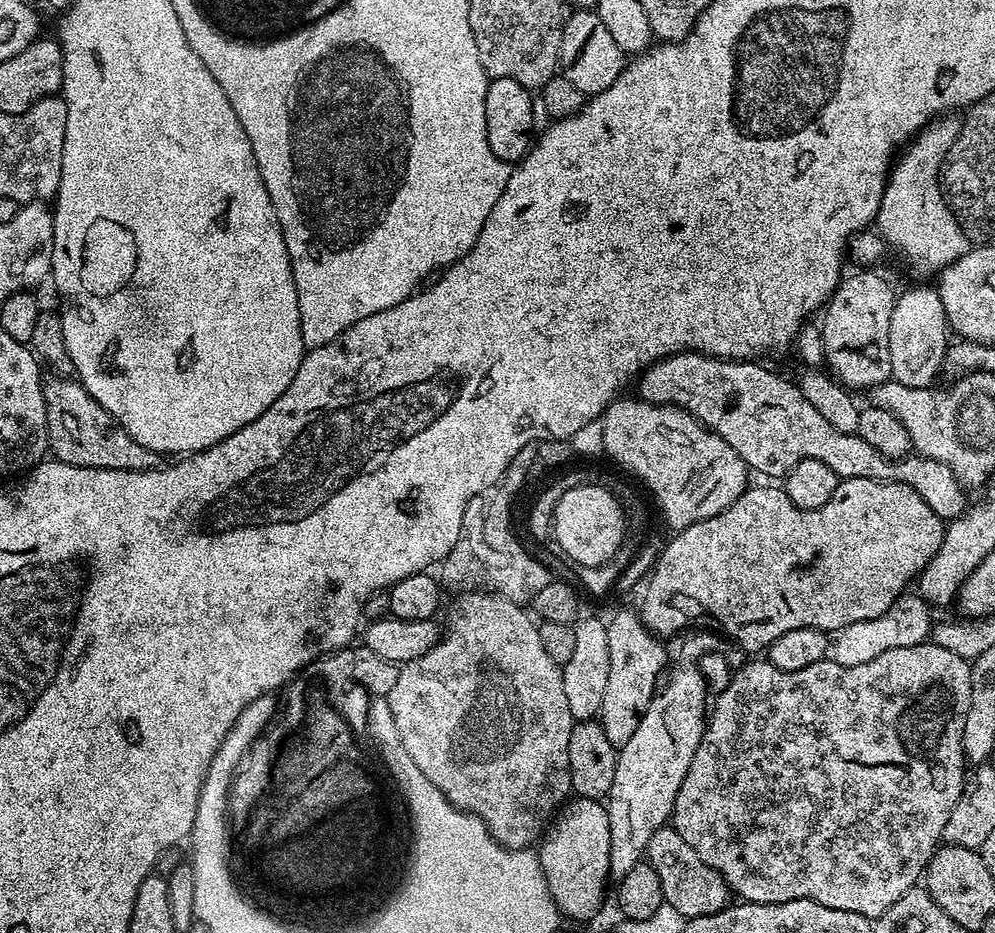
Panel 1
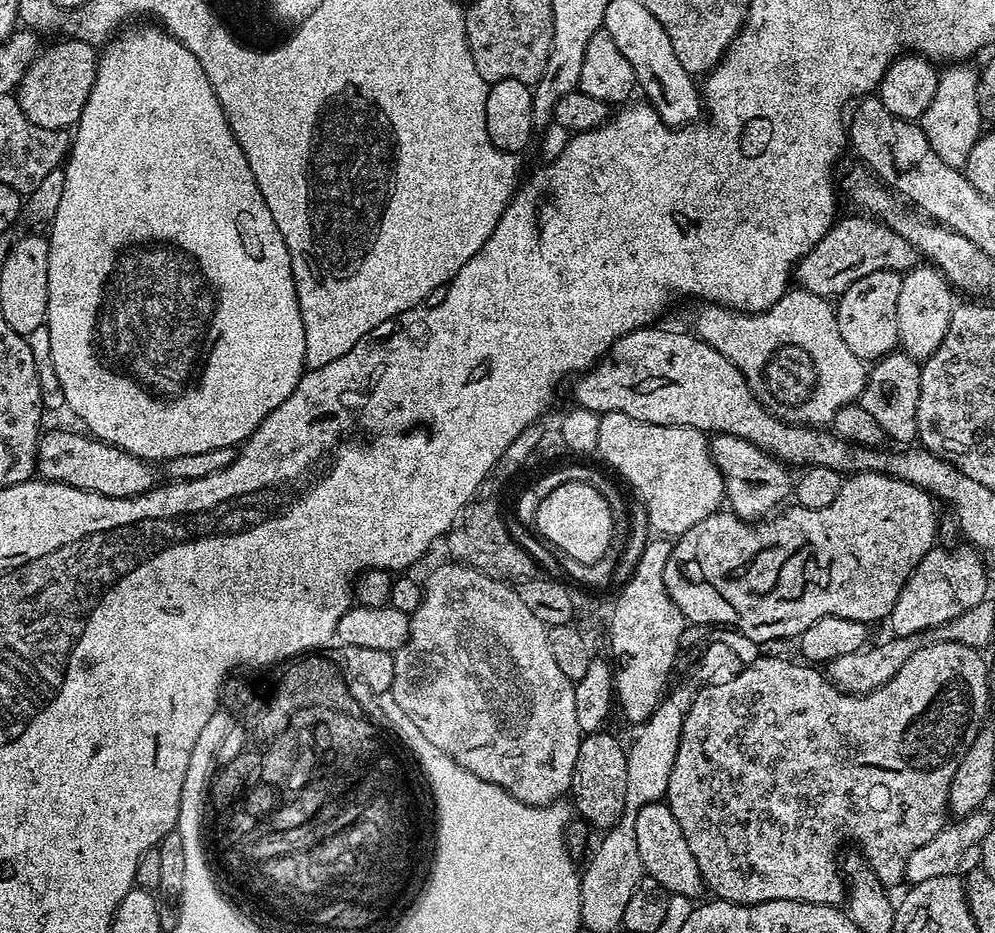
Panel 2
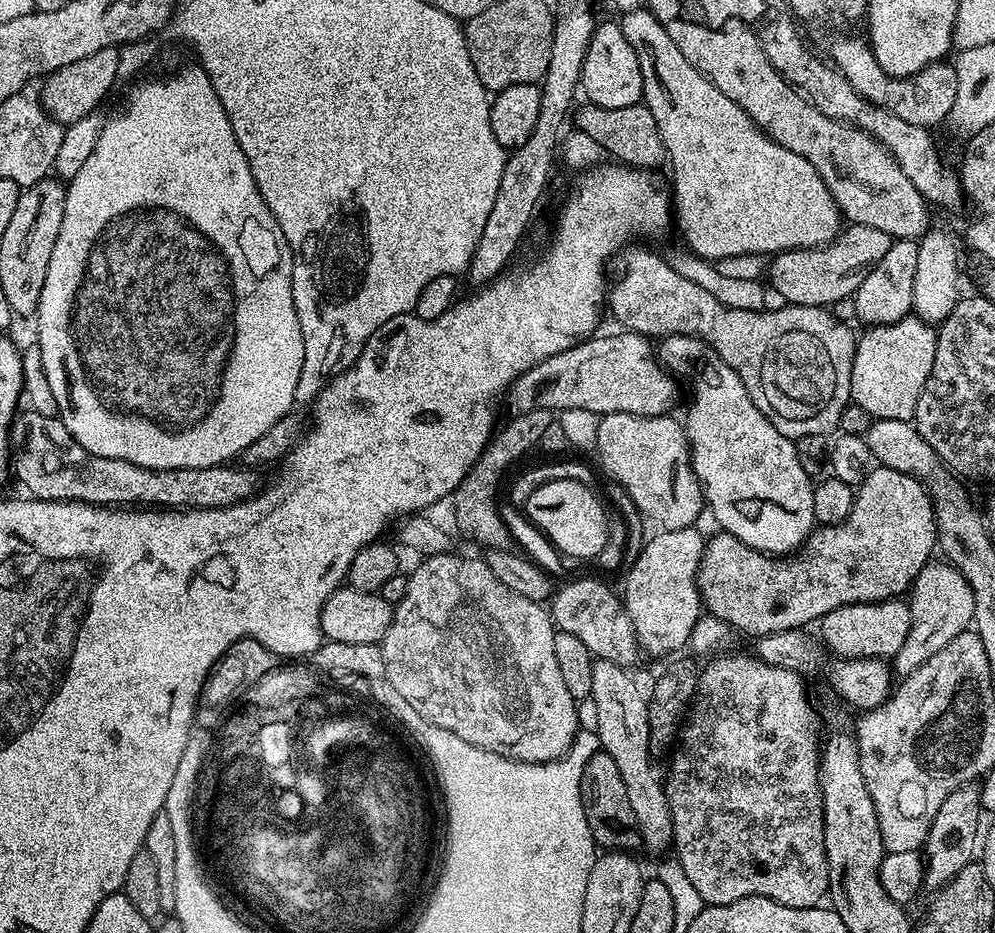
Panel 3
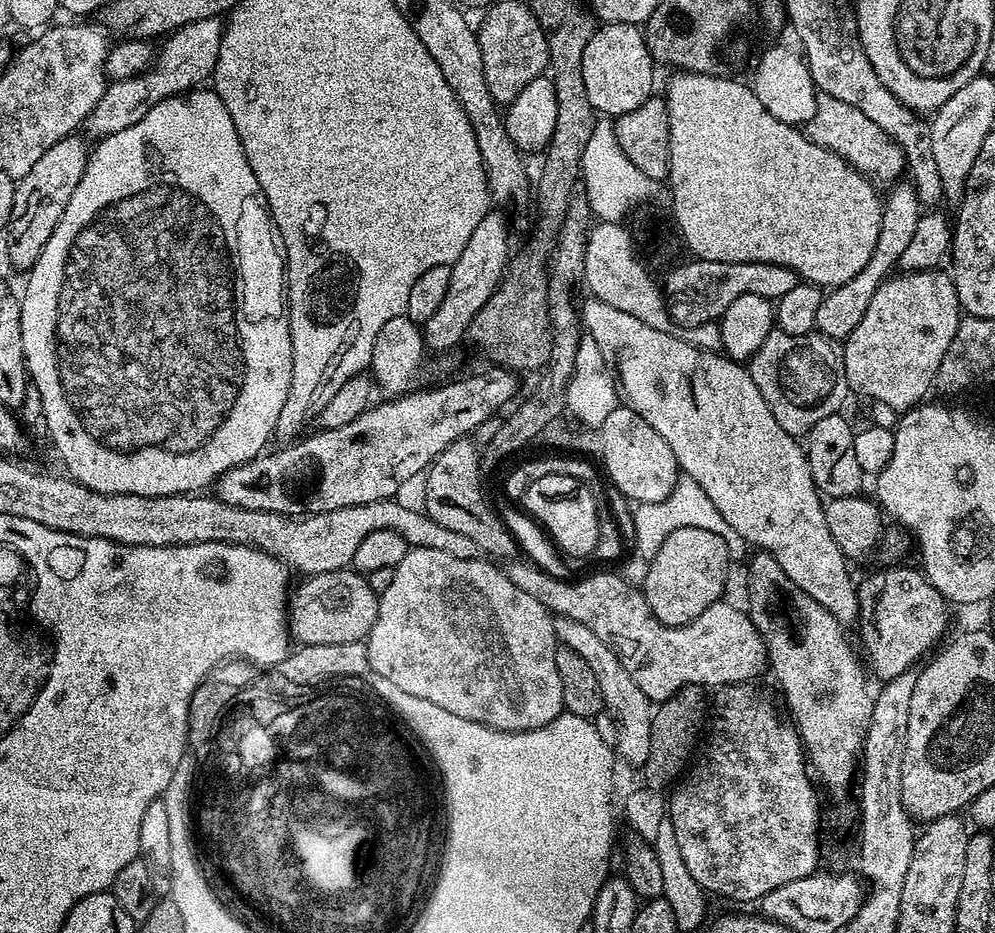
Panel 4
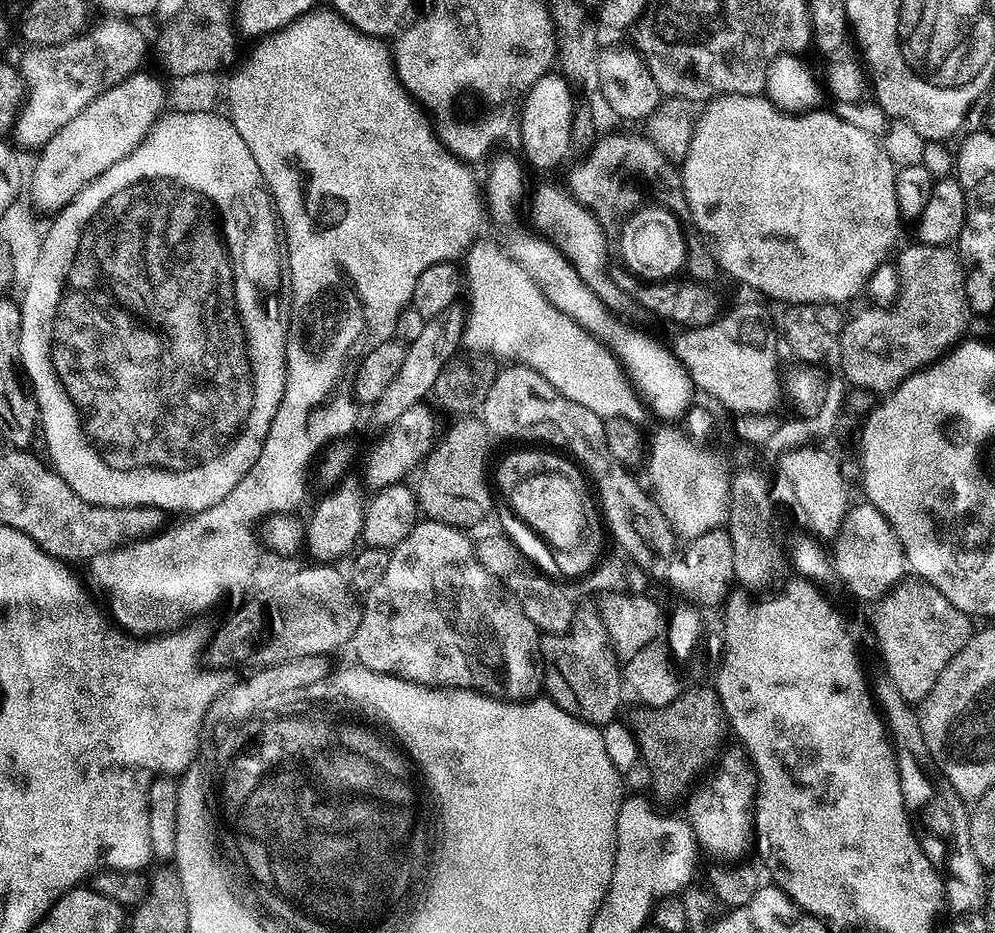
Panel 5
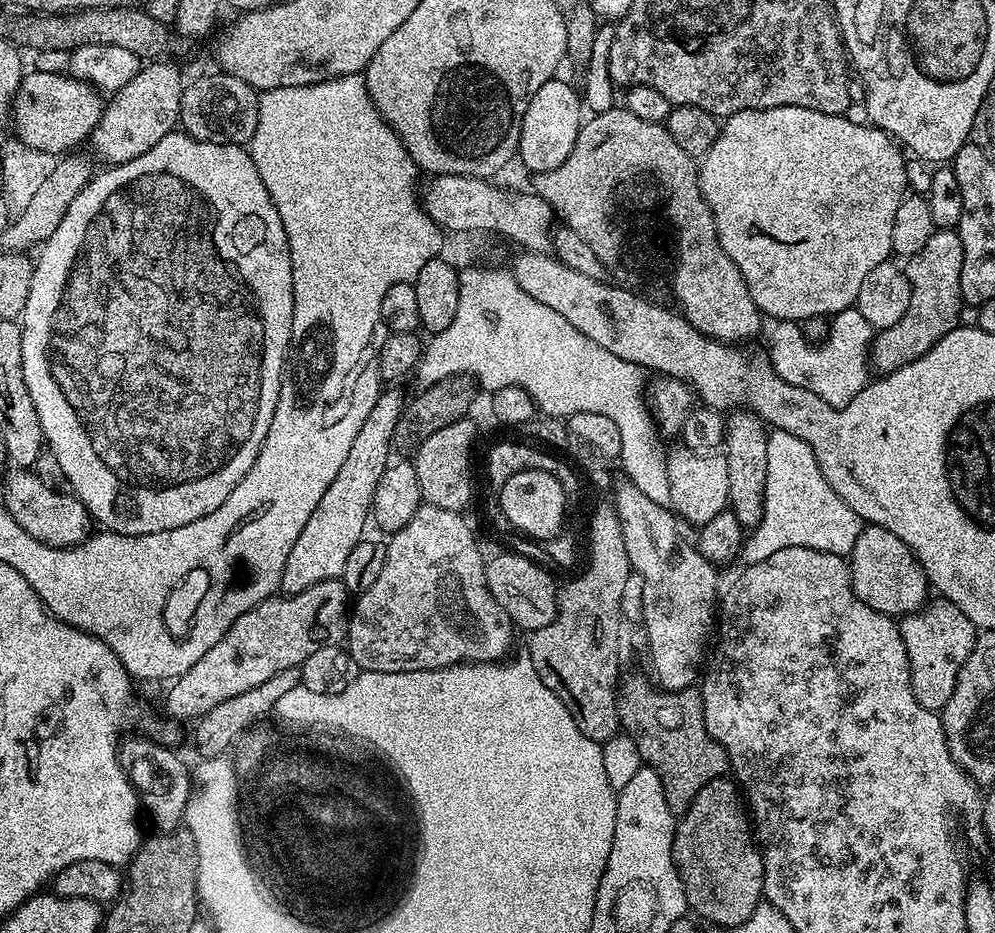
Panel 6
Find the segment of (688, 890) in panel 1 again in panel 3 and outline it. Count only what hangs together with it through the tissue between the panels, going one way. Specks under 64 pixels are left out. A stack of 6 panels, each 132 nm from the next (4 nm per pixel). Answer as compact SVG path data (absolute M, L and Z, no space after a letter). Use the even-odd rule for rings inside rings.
M593 659L594 686L591 700L598 709L598 730L596 737L600 739L603 751L614 758L618 770L622 774L622 782L626 782L626 794L630 806L634 809L636 825L640 828L643 847L652 852L664 852L673 847L672 815L670 802L664 793L665 781L656 777L652 769L654 757L648 748L650 742L650 718L648 717L649 697L640 689L640 684L631 676L629 669L622 664L609 660Z

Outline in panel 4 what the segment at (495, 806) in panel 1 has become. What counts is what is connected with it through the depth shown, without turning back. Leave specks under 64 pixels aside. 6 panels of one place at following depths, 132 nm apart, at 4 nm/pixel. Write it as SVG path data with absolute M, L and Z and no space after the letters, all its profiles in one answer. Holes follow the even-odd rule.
M409 547L406 558L402 558L402 562L398 562L398 566L394 568L394 582L390 582L390 587L385 592L379 593L378 618L366 641L370 669L375 675L386 678L394 682L394 686L406 690L406 694L414 694L414 698L422 698L424 703L438 706L442 712L454 714L457 720L470 718L470 722L497 728L499 732L529 732L554 722L554 718L558 718L564 712L562 678L558 678L556 665L558 641L552 625L554 616L546 606L542 606L542 602L518 590L518 586L510 582L507 571L503 567L495 568L491 563L495 564L488 558L467 560L453 558L450 554L442 554L442 550Z

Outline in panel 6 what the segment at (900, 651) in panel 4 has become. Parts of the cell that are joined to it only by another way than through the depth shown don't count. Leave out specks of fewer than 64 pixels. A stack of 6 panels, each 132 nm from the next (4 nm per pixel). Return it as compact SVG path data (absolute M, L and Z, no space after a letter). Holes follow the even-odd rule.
M934 600L903 617L899 625L910 662L910 686L914 690L914 698L918 698L918 706L939 714L944 711L946 702L950 702L950 694L954 694L958 674L976 645L978 629L949 600Z

